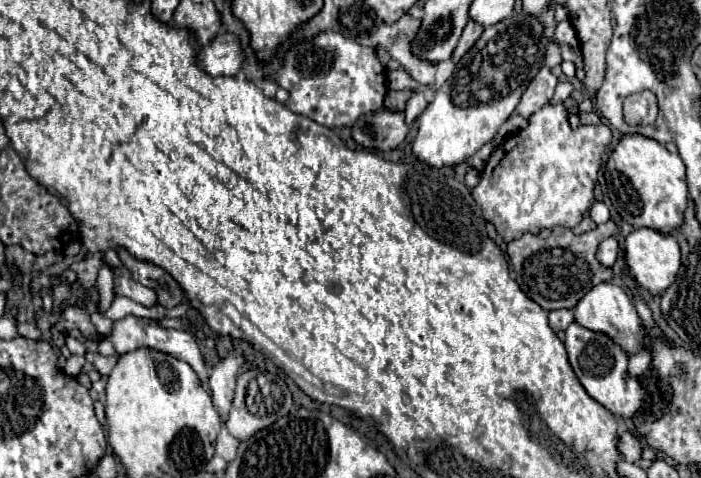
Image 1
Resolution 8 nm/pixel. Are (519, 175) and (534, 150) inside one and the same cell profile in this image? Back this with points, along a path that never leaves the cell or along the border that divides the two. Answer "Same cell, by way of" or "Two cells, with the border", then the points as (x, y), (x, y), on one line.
Same cell, by way of (531, 171)

